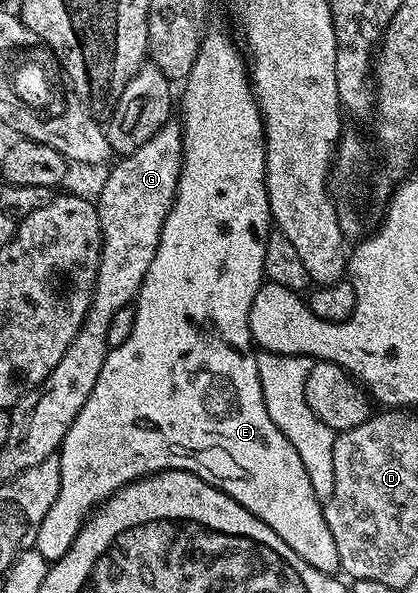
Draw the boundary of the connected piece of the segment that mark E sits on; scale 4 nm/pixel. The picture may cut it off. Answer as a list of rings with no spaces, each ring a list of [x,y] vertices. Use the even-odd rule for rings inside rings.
[[[206,35],[201,41],[195,63],[191,67],[188,77],[183,82],[185,94],[179,97],[179,113],[181,109],[181,174],[177,184],[177,194],[173,200],[173,206],[169,209],[159,247],[155,251],[155,259],[151,259],[151,267],[147,267],[147,275],[143,279],[141,289],[135,298],[135,323],[131,327],[131,335],[119,347],[109,350],[107,359],[103,363],[103,371],[99,371],[99,379],[95,379],[95,387],[91,387],[91,395],[87,395],[87,403],[83,403],[83,411],[71,423],[67,435],[63,439],[59,450],[61,458],[61,482],[59,483],[59,495],[55,503],[51,503],[51,511],[47,511],[43,523],[39,526],[36,548],[43,555],[43,559],[50,563],[58,561],[71,547],[71,543],[79,535],[90,513],[98,508],[112,493],[117,493],[124,485],[137,481],[140,477],[147,477],[150,473],[162,473],[168,469],[178,469],[199,475],[207,483],[211,483],[219,491],[231,495],[251,515],[255,515],[295,555],[299,555],[315,571],[336,574],[341,568],[339,563],[339,550],[335,547],[335,539],[331,539],[331,527],[327,527],[327,519],[323,512],[323,502],[317,498],[315,491],[311,491],[311,479],[307,479],[307,471],[303,468],[303,462],[295,452],[295,447],[287,443],[287,435],[271,423],[271,415],[267,415],[267,407],[263,403],[263,387],[259,387],[259,367],[257,366],[257,353],[249,326],[251,315],[251,303],[255,303],[255,295],[261,290],[265,277],[265,240],[271,232],[271,218],[269,215],[269,196],[265,186],[265,124],[261,121],[261,109],[257,105],[257,99],[253,96],[253,86],[249,79],[246,58],[242,50],[233,46],[229,37],[213,37]]]

